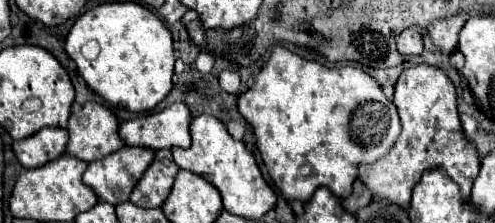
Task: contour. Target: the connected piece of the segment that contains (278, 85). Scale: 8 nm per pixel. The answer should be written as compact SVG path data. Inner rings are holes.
M275 45L269 61L259 71L255 83L241 93L239 113L253 127L263 163L285 199L307 201L319 187L331 189L337 197L351 195L359 163L381 159L395 143L401 125L395 105L385 97L381 85L357 67L325 67L319 61L307 61L289 49Z

